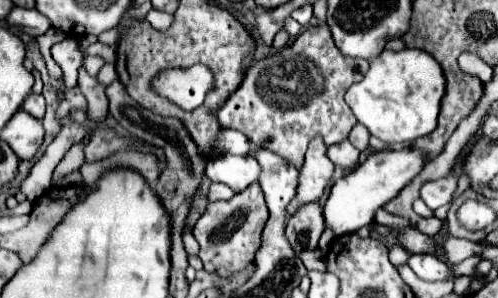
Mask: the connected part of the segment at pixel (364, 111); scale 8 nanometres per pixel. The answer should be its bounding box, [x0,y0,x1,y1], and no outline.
[345,48,445,142]

